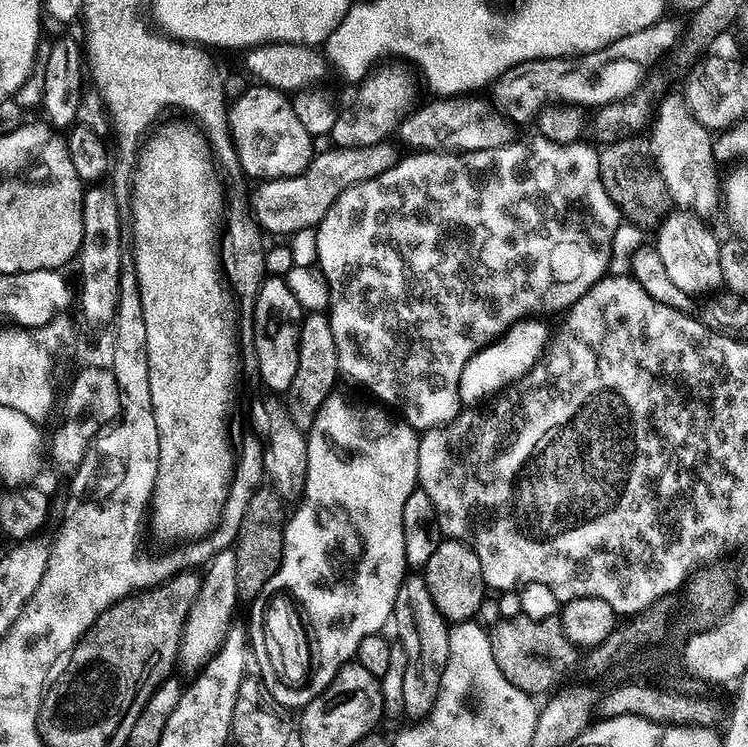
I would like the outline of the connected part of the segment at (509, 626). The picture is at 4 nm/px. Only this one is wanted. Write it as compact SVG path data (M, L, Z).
M525 613L496 620L489 631L491 650L507 680L524 692L537 694L550 689L571 667L577 665L577 647L563 632L557 615L532 619Z

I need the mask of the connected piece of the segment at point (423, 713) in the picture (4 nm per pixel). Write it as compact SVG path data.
M412 574L405 579L404 584L398 590L398 598L396 599L396 610L394 613L394 625L396 624L396 632L398 642L406 650L406 658L408 665L406 666L406 678L402 680L402 702L404 703L404 716L418 716L414 718L425 718L430 714L430 710L434 706L434 702L438 698L438 690L440 689L440 679L442 678L442 670L448 661L448 630L449 621L444 619L444 615L434 606L434 598L430 598L430 590L426 586L423 575Z

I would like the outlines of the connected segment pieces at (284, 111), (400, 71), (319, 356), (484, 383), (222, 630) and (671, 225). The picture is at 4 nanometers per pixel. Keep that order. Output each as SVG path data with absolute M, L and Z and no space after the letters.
M255 86L244 92L230 108L230 129L236 139L236 152L240 155L240 164L248 176L260 176L261 181L278 180L282 176L299 176L305 172L314 157L314 137L298 118L293 101L279 88Z
M388 60L384 63L372 68L359 83L352 120L344 122L343 119L338 118L332 127L330 138L337 147L359 147L383 143L391 137L389 136L391 133L393 135L399 129L401 121L415 109L418 92L416 80L411 72L413 69L400 60Z
M312 310L303 317L300 325L300 353L298 354L298 370L294 380L286 391L288 412L291 423L307 430L312 426L312 419L318 414L322 402L333 395L336 379L340 376L341 345L334 338L331 319L323 311Z
M543 323L513 324L503 336L493 340L469 360L460 375L460 398L465 405L472 406L477 402L487 401L513 380L519 380L536 364L544 355L544 349L550 339L550 332L540 324Z
M235 549L222 550L215 554L206 574L201 577L201 584L190 613L183 626L183 634L178 645L178 660L184 673L194 676L217 655L227 634L234 625L234 612L240 599L237 594L237 556Z
M672 210L661 220L660 227L655 233L657 236L654 248L661 255L671 281L693 298L704 295L707 297L709 294L719 293L724 288L719 257L722 240L708 227L709 225L692 211Z

